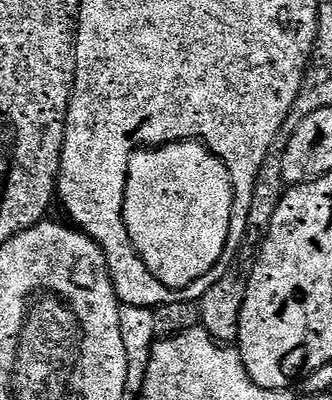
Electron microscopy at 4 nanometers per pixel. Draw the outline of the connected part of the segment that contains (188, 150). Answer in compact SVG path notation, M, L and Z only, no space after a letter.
M178 140L175 144L145 146L133 152L128 160L128 175L124 181L124 225L128 227L132 244L136 247L136 252L142 258L144 265L154 274L154 278L158 278L158 282L162 282L167 288L179 290L190 286L195 280L202 278L202 274L206 274L212 268L217 267L225 259L224 247L230 234L233 206L234 190L226 166L198 140Z

